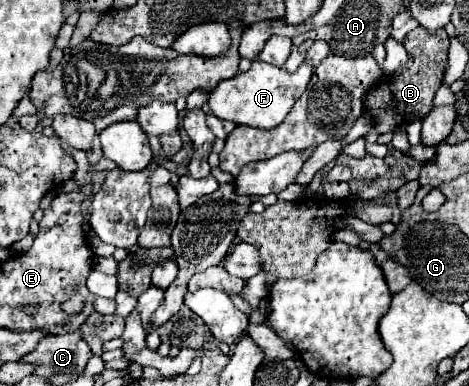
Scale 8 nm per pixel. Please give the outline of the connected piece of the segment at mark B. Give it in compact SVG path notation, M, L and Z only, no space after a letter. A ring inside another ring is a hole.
M417 27L405 37L403 45L409 53L407 67L399 75L387 77L383 83L379 81L377 87L371 89L365 97L365 109L371 113L379 133L387 133L393 127L403 125L409 115L427 115L433 109L431 105L433 95L443 81L443 71L445 71L447 53L449 53L449 39L445 29L437 31L435 35L429 35L421 27Z

